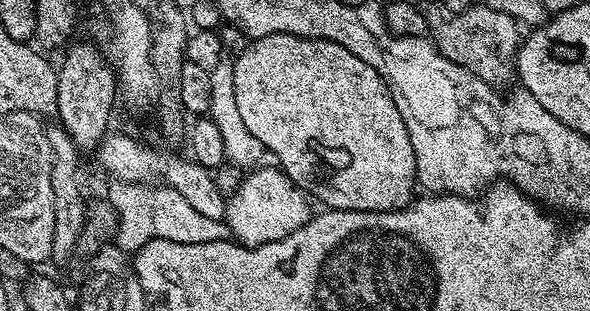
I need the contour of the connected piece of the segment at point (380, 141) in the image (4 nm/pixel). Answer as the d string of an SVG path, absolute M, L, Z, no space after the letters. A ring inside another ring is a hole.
M285 34L284 36L274 37L273 42L251 42L248 43L248 48L240 54L239 57L234 57L233 63L233 87L237 89L237 111L241 113L241 122L245 122L251 133L257 138L257 142L261 142L264 149L268 153L271 152L276 156L278 167L283 170L285 175L296 185L303 190L308 197L317 199L323 203L322 207L327 210L345 210L346 212L398 212L401 208L406 208L411 203L417 192L417 181L415 178L415 155L413 154L413 142L409 142L409 130L405 130L405 118L401 118L401 110L397 110L397 102L393 102L391 92L387 89L387 82L381 74L377 74L377 70L373 70L373 66L369 66L365 62L361 62L361 58L357 58L357 54L349 54L349 50L345 50L345 46L337 46L337 42L329 42L328 40L310 40L309 38L301 38L293 34Z

